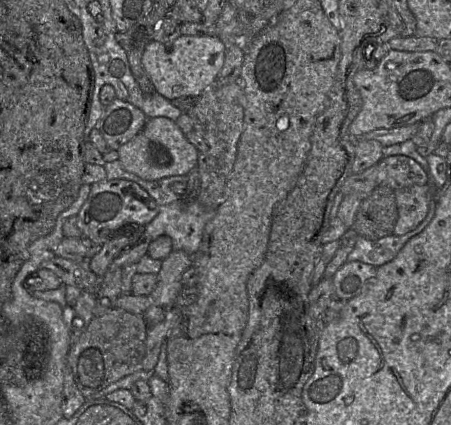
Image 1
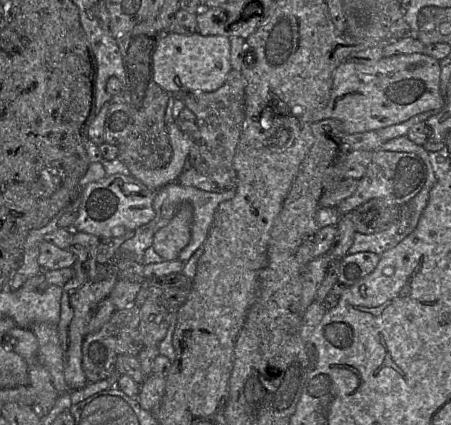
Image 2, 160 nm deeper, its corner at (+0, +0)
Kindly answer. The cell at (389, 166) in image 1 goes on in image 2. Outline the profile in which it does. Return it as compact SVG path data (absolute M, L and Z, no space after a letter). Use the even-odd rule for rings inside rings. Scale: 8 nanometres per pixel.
M374 151L372 160L364 176L359 180L355 192L337 206L340 214L346 215L370 199L381 199L401 207L411 201L423 188L427 179L427 169L423 160L415 153Z

